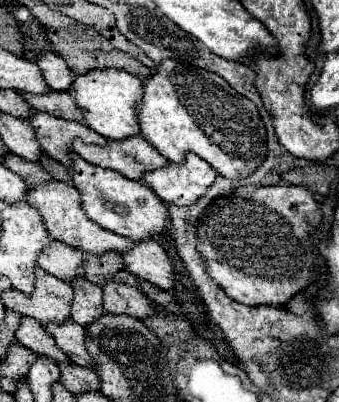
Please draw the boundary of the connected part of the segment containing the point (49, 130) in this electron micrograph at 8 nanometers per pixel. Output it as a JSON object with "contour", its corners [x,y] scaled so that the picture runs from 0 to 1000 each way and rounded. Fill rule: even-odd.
{"contour":[[[97,276],[91,291],[80,291],[80,306],[103,321],[103,346],[115,351],[115,366],[127,381],[156,391],[162,400],[186,410],[209,410],[209,351],[221,341],[239,341],[251,356],[286,356],[310,361],[316,346],[263,321],[257,311],[233,301],[198,301],[127,276]]]}

